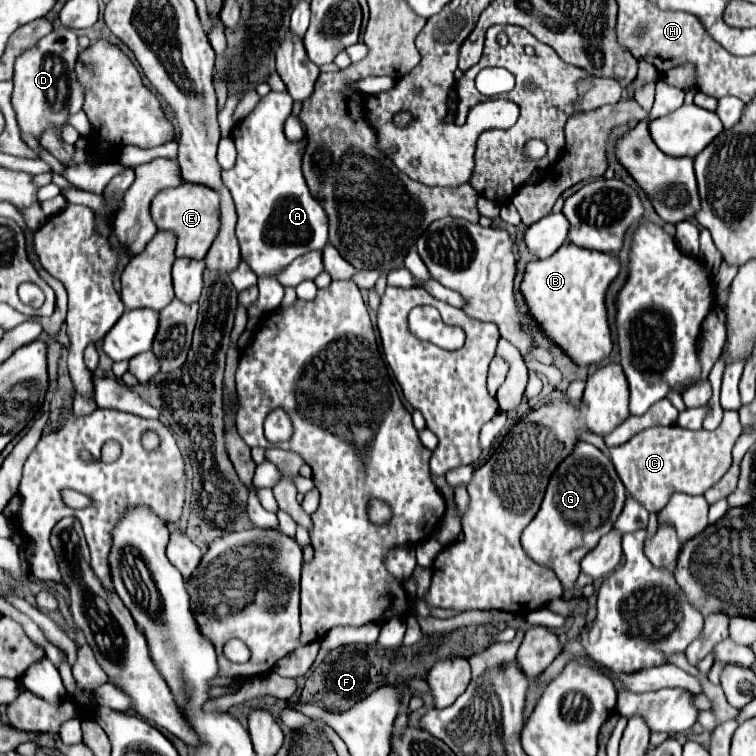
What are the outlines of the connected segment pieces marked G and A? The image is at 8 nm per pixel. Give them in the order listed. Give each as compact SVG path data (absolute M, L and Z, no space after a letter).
M581 441L553 473L535 519L521 533L521 547L539 565L555 571L563 591L573 591L581 559L611 531L625 503L625 487L611 459L597 447Z
M271 91L265 95L259 105L249 113L243 121L233 127L233 143L237 147L237 163L233 169L223 171L223 183L233 195L237 205L237 237L241 245L241 257L253 267L253 271L261 275L277 277L281 267L289 265L295 257L321 249L327 243L327 215L323 207L313 199L307 189L303 171L301 171L301 151L305 149L307 141L289 141L283 133L283 123L291 115L293 99L289 93L275 93Z

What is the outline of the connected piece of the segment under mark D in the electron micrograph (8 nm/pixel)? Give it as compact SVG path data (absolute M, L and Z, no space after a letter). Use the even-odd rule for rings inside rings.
M57 29L57 31L51 31L49 35L45 35L35 47L27 49L23 55L17 57L17 61L15 61L15 75L13 75L13 83L15 83L13 107L17 111L21 133L29 133L35 139L39 139L43 135L45 127L49 127L49 125L63 127L67 123L67 117L73 115L73 113L77 113L81 109L83 87L77 83L77 77L73 75L77 55L79 55L77 33L69 31L69 29Z

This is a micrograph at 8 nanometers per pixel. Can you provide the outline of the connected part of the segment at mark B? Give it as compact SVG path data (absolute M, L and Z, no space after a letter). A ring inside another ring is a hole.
M565 243L547 259L527 263L519 291L525 299L529 317L541 333L577 365L601 365L611 353L611 331L605 311L605 291L619 273L619 259L609 253L581 249Z

